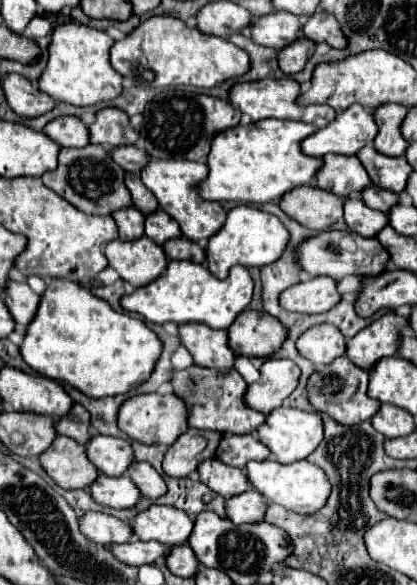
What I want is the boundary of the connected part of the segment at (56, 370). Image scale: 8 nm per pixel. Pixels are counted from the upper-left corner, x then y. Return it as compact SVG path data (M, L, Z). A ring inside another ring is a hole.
M52 279L44 295L40 297L40 305L34 319L26 327L26 335L20 345L20 355L36 373L56 381L64 381L82 391L84 395L98 399L128 393L132 387L144 383L152 373L152 365L156 363L160 349L160 339L152 329L146 327L144 321L128 313L114 311L106 301L94 297L88 289L80 287L74 281Z

